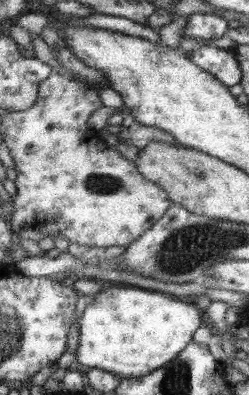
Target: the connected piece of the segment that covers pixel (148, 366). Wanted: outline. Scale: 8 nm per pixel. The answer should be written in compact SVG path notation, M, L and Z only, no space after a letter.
M113 284L109 287L95 294L81 317L76 360L88 369L103 369L121 379L142 378L177 358L189 345L189 341L194 339L193 333L200 328L201 315L197 305L193 307L177 297L139 286Z

